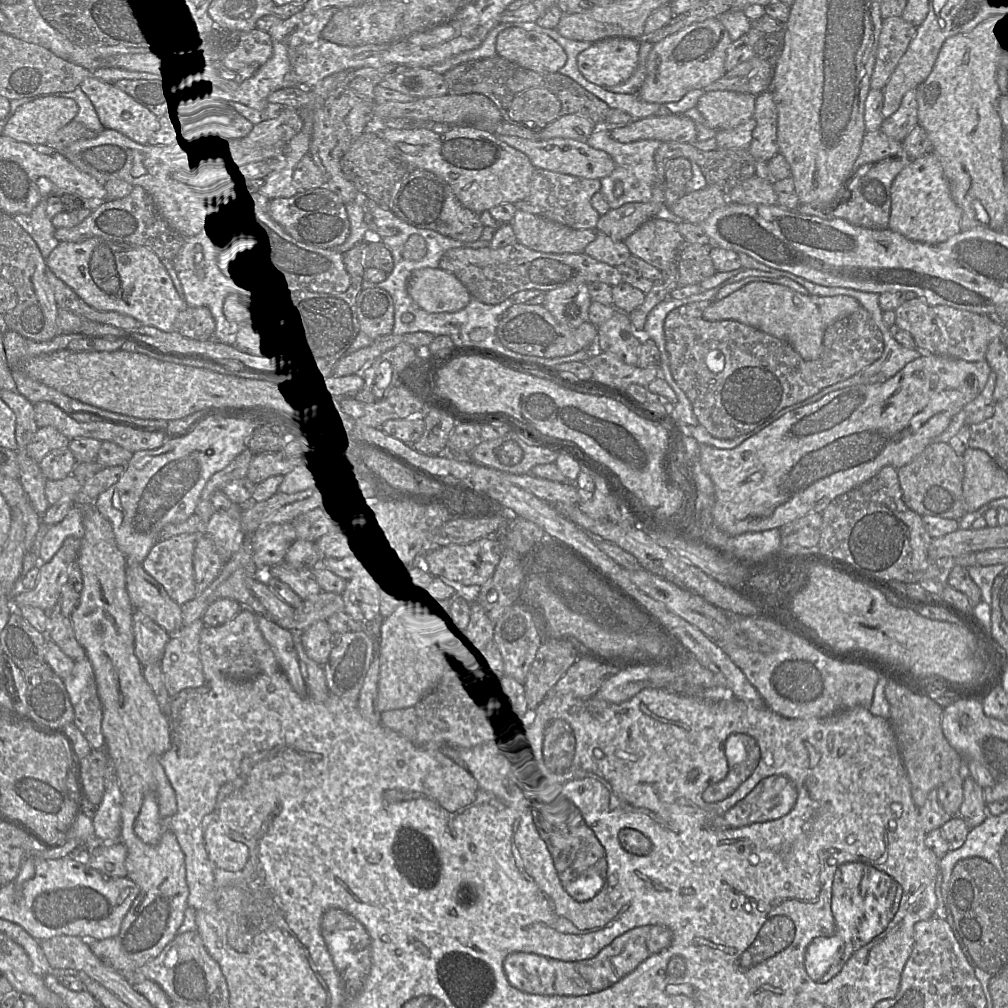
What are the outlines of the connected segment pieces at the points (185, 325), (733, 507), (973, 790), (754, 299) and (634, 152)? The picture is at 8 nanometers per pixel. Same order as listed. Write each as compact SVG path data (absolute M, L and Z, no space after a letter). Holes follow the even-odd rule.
M188 307L178 315L175 330L184 337L207 341L214 339L216 323L208 308Z
M922 355L883 383L854 385L839 389L814 403L791 411L733 449L718 449L708 444L700 444L699 463L711 478L715 489L715 503L712 511L715 526L727 535L737 536L747 532L779 529L809 513L822 513L835 498L866 483L885 466L899 469L914 460L947 429L954 416L982 392L991 373L992 370L986 361L966 362L937 355Z
M969 775L964 776L964 799L958 815L965 821L970 829L979 826L988 816L983 789L984 788L980 787L972 777Z
M751 282L720 301L715 301L703 311L707 321L735 320L761 330L776 338L788 342L805 360L816 360L822 354L825 330L834 322L854 313L860 303L847 295L817 296L802 295L794 290L778 284L766 282Z
M596 127L586 141L590 147L609 154L615 163L614 171L609 176L600 179L600 192L607 201L610 209L619 208L627 203L646 203L651 201L654 186L661 186L660 174L654 162L654 154L662 142L659 140L645 139L630 143L621 143L610 136L611 128ZM617 181L623 184L623 192L620 197L614 195L614 187Z

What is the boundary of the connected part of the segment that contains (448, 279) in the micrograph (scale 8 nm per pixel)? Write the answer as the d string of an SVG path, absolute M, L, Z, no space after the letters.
M438 268L414 271L407 283L413 301L428 313L454 313L472 299L461 281L452 273Z

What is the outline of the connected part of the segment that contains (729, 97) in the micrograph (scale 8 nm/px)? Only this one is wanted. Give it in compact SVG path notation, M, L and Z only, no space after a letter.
M735 91L704 93L695 108L699 110L710 129L732 129L753 118L756 96Z

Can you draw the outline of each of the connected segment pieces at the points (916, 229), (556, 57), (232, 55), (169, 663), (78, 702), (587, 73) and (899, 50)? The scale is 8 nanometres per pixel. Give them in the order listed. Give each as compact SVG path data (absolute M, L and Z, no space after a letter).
M935 153L912 161L893 181L890 230L912 241L938 244L961 232L961 218L962 210L952 197L949 183Z
M516 27L497 36L496 52L501 58L538 73L558 72L567 60L563 48L546 34Z
M254 28L242 33L235 48L223 55L224 69L235 70L248 64L261 66L270 59L272 53L273 44L268 32Z
M202 620L183 626L170 637L165 647L161 668L171 698L182 690L198 688L205 684L199 655L200 633L204 626Z
M85 658L75 661L71 673L62 680L74 709L73 723L92 749L105 749L103 710L90 660Z
M632 38L594 42L578 55L578 69L593 84L601 87L618 85L636 70L640 44L640 40Z
M902 16L883 19L870 79L871 89L884 89L916 33L917 27L905 21Z

